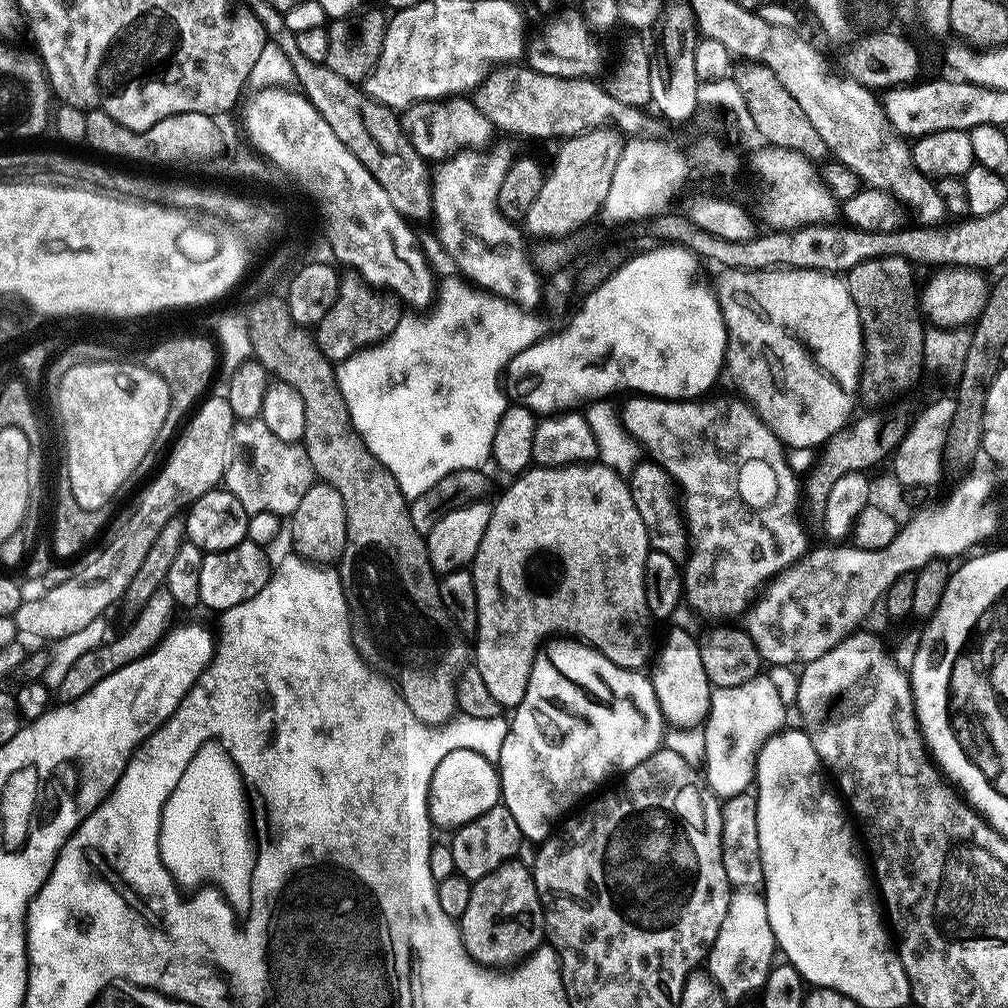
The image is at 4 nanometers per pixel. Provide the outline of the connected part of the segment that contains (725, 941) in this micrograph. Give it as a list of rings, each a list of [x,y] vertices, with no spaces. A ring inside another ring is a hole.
[[[752,894],[748,900],[748,909],[744,912],[744,920],[736,917],[736,912],[729,910],[726,918],[722,922],[722,930],[716,939],[716,945],[708,953],[706,961],[707,971],[713,980],[716,981],[717,988],[720,989],[721,996],[725,1001],[740,1000],[743,996],[748,996],[751,992],[759,993],[767,980],[769,965],[760,964],[764,960],[764,951],[768,944],[773,943],[772,927],[764,911],[764,902],[759,895]]]

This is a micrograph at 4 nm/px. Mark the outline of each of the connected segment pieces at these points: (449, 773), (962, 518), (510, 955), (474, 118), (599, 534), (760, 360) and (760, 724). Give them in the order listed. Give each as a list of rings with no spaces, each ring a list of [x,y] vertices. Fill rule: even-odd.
[[[459,748],[442,762],[438,762],[438,770],[434,770],[430,790],[428,791],[428,815],[432,817],[437,829],[455,830],[466,822],[486,814],[494,805],[501,803],[500,773],[497,765],[491,760],[482,758],[469,748]]]
[[[972,472],[969,476],[962,477],[957,482],[956,489],[941,504],[929,503],[921,507],[920,516],[914,517],[912,524],[906,525],[904,529],[901,527],[893,535],[890,542],[892,556],[880,556],[880,560],[888,560],[892,568],[900,564],[900,573],[906,576],[919,572],[931,560],[949,558],[948,556],[963,557],[967,548],[972,548],[975,544],[983,545],[986,534],[995,537],[1000,524],[1000,516],[996,513],[995,506],[984,504],[991,498],[995,488],[996,476],[992,472]]]
[[[509,862],[498,866],[490,874],[472,881],[470,902],[466,905],[466,914],[459,918],[460,937],[469,957],[488,970],[504,970],[507,964],[519,965],[528,959],[541,944],[545,943],[544,911],[538,898],[538,886],[532,877],[532,869],[527,863]]]
[[[445,98],[443,100],[424,100],[414,104],[402,116],[403,129],[414,150],[425,162],[445,162],[469,150],[484,150],[492,140],[494,127],[490,118],[476,108],[468,98]]]
[[[589,462],[587,464],[566,464],[560,468],[547,468],[545,466],[532,466],[527,470],[519,473],[515,477],[516,480],[504,493],[500,496],[500,501],[495,501],[492,504],[492,513],[490,514],[490,526],[486,526],[486,534],[482,534],[482,546],[478,546],[478,554],[472,559],[470,565],[470,571],[474,578],[474,590],[476,591],[476,597],[478,598],[478,610],[476,611],[476,630],[474,633],[474,666],[478,670],[478,674],[482,674],[482,682],[486,682],[486,686],[490,689],[490,694],[493,695],[494,700],[500,704],[501,709],[515,710],[517,706],[522,702],[522,698],[526,694],[526,686],[530,682],[530,672],[534,666],[537,653],[540,651],[542,645],[553,639],[557,634],[563,634],[565,637],[573,640],[579,640],[581,644],[587,644],[589,648],[593,648],[597,652],[603,654],[606,658],[610,658],[610,662],[614,662],[618,666],[623,668],[631,668],[633,670],[643,669],[644,663],[651,661],[654,656],[654,646],[652,650],[652,627],[654,627],[654,621],[650,610],[646,606],[646,582],[644,581],[644,575],[646,574],[646,558],[650,551],[650,545],[648,542],[648,535],[646,534],[646,526],[642,526],[642,514],[638,514],[638,506],[634,506],[634,498],[630,494],[628,489],[628,481],[619,472],[615,472],[612,468],[607,468],[606,465],[599,462]]]
[[[778,268],[762,272],[742,272],[728,270],[723,273],[720,285],[715,285],[716,299],[720,301],[720,309],[724,314],[724,325],[728,328],[728,349],[724,355],[726,372],[732,375],[736,383],[735,391],[743,399],[747,400],[752,408],[766,422],[766,426],[777,441],[783,442],[789,449],[792,448],[816,448],[828,443],[833,436],[843,432],[853,419],[856,408],[856,396],[861,395],[860,383],[862,377],[862,337],[864,331],[860,325],[858,306],[854,304],[854,298],[850,298],[850,290],[847,283],[839,275],[827,272],[811,272],[805,268]]]
[[[766,674],[756,676],[750,682],[742,682],[742,686],[729,688],[713,688],[712,701],[708,703],[707,719],[702,729],[705,734],[705,756],[702,772],[706,783],[717,796],[727,798],[734,794],[749,791],[754,784],[756,773],[756,755],[760,747],[773,735],[785,727],[784,714],[786,708],[778,696],[777,687],[774,686]]]

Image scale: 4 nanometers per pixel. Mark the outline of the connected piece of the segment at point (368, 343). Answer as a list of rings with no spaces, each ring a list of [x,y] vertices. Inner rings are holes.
[[[355,274],[345,275],[340,281],[340,296],[334,298],[334,306],[326,310],[326,318],[322,318],[322,322],[314,329],[316,346],[328,361],[345,360],[355,352],[380,344],[387,336],[394,334],[401,315],[402,304],[399,299],[379,294]]]

